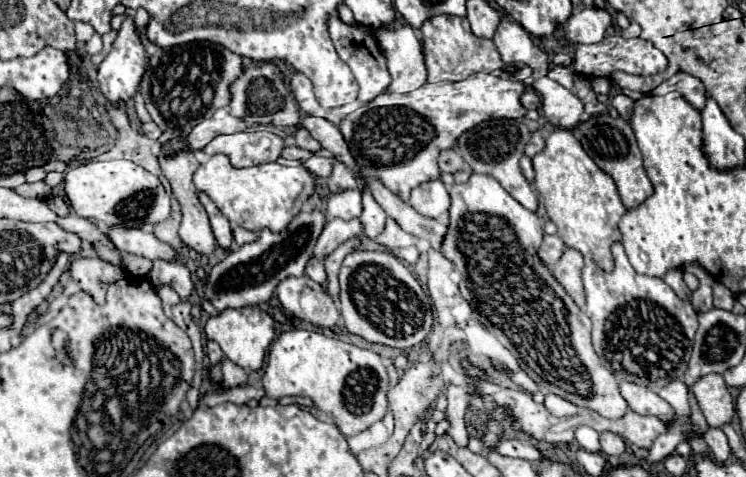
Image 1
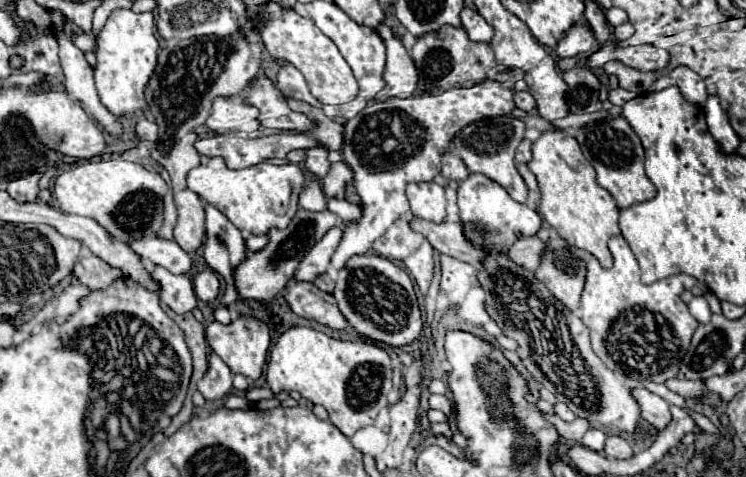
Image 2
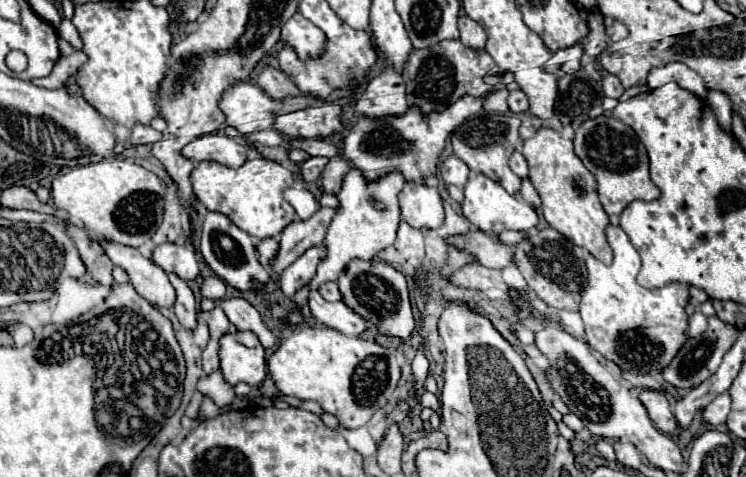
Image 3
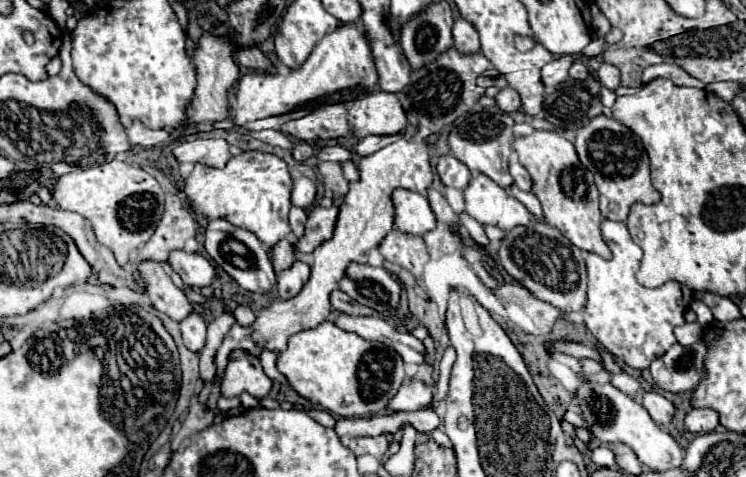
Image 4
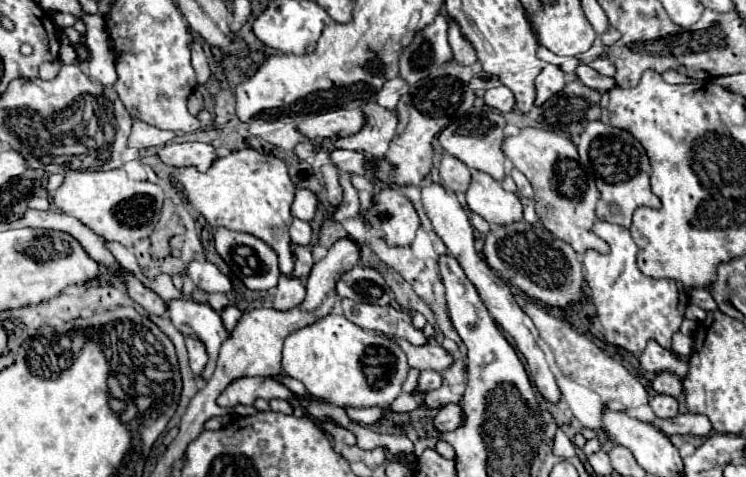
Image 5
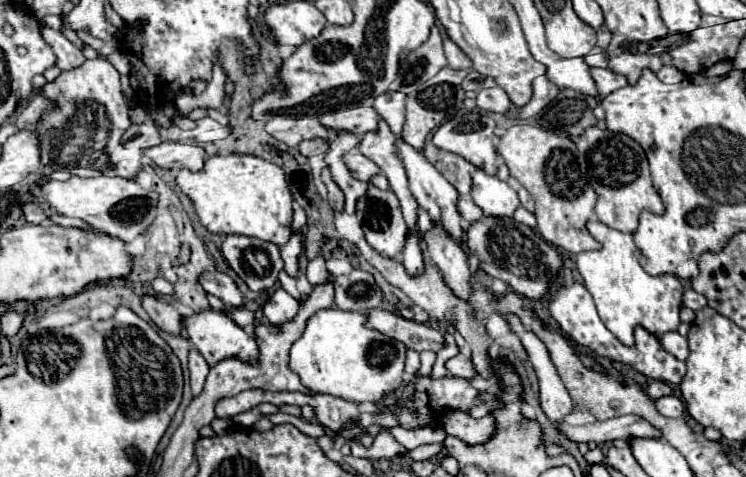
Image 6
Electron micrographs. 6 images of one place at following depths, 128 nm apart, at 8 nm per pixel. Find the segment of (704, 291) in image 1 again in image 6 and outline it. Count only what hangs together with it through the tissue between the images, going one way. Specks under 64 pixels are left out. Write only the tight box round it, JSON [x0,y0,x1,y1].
[660,330,688,360]

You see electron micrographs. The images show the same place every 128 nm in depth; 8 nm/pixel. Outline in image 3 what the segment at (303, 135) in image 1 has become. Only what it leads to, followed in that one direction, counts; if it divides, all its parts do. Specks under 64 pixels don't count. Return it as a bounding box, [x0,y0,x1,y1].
[302,156,328,182]

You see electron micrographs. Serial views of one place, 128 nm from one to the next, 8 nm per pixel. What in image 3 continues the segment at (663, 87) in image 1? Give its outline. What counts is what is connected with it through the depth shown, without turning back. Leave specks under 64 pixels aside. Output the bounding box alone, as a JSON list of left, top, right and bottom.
[648,62,708,98]

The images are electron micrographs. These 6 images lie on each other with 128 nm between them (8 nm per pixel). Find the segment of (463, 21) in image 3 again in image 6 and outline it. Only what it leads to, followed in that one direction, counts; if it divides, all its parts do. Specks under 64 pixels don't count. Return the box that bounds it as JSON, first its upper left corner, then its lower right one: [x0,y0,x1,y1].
[444,36,472,70]

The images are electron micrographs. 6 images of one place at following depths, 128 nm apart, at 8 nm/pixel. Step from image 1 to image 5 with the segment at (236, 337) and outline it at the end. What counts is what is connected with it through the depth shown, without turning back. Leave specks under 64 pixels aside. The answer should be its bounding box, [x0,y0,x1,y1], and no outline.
[218,378,294,408]

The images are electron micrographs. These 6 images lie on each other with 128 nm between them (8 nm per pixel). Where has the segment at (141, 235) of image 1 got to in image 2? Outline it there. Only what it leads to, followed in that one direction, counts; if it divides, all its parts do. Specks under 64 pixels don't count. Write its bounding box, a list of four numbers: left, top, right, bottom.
[130,236,192,274]

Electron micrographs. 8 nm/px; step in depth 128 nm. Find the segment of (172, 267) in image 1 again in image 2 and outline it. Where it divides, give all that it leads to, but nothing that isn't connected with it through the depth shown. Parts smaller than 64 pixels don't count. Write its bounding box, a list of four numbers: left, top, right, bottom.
[152,268,196,314]

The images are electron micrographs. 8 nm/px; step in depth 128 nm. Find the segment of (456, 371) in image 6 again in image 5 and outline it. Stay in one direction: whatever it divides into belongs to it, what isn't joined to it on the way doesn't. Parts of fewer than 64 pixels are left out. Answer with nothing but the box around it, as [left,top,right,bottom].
[398,340,454,372]

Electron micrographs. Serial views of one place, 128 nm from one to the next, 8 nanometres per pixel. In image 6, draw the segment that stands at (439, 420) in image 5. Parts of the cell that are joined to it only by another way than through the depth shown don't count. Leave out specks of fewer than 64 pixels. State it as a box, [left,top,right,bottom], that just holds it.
[442,412,498,444]

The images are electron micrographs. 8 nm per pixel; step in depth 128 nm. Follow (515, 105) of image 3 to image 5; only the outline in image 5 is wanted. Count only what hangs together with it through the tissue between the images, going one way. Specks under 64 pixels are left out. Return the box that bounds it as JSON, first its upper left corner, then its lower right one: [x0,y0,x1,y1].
[484,86,514,112]

